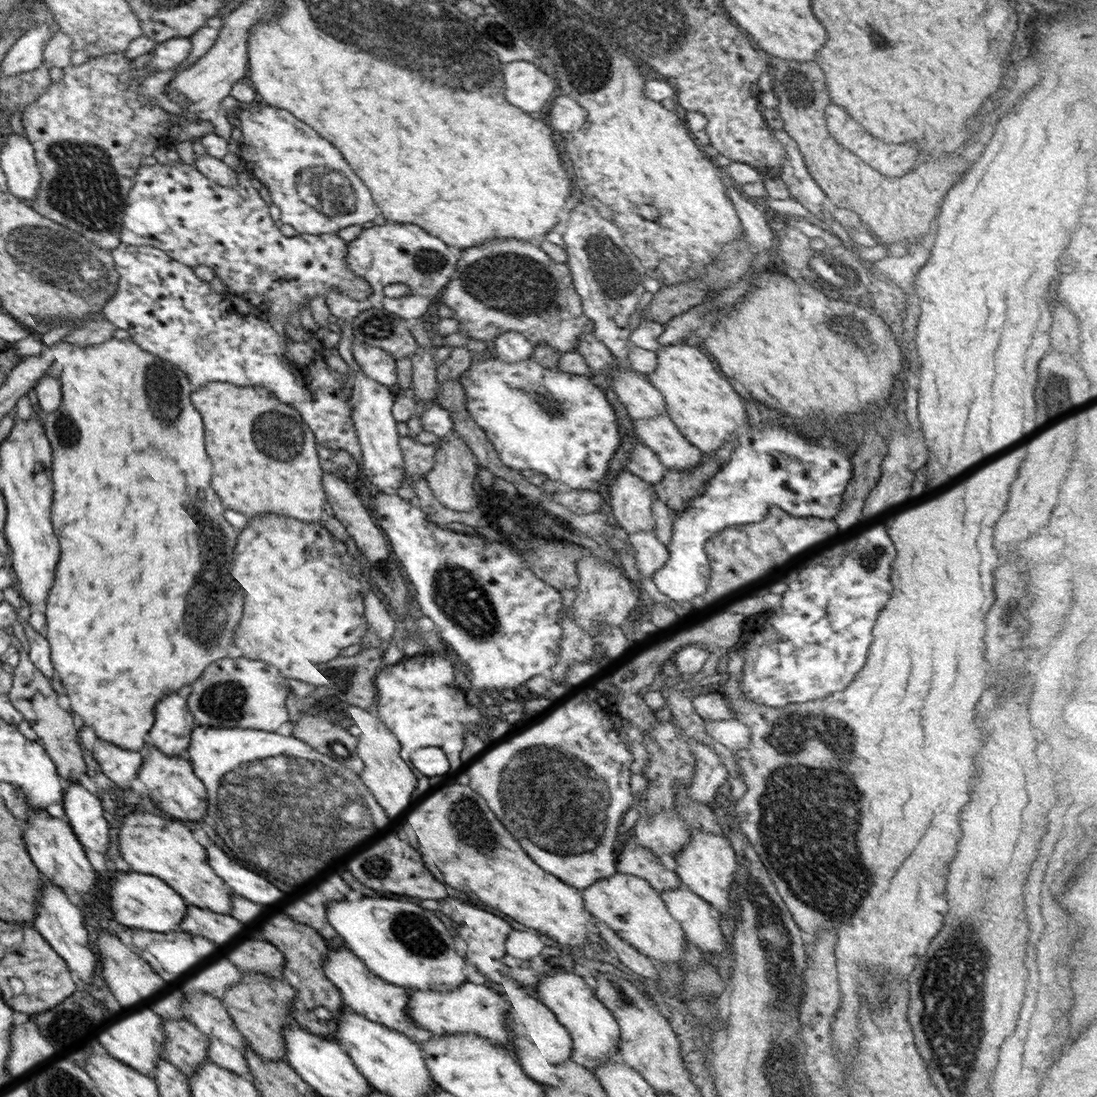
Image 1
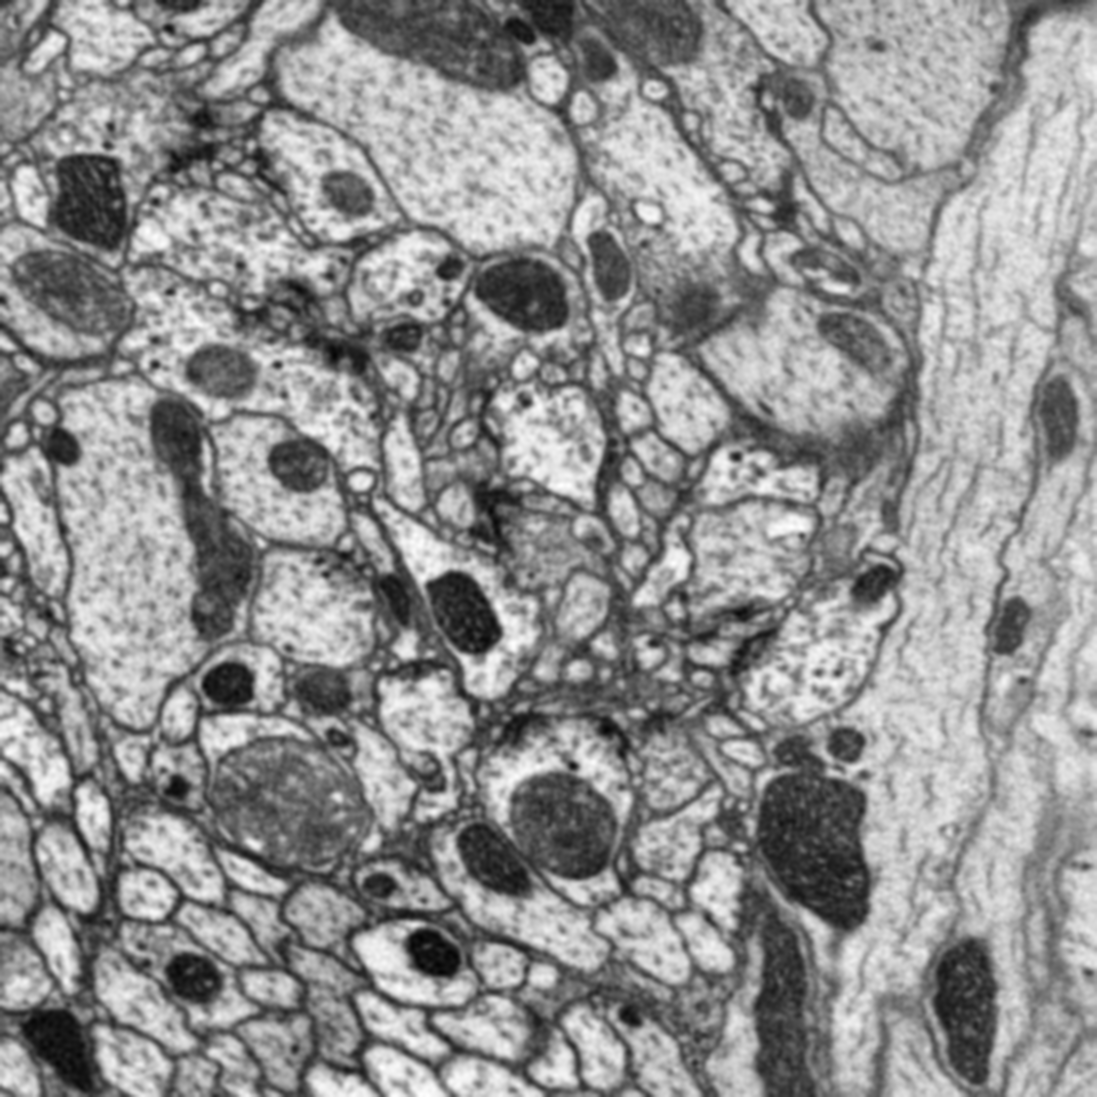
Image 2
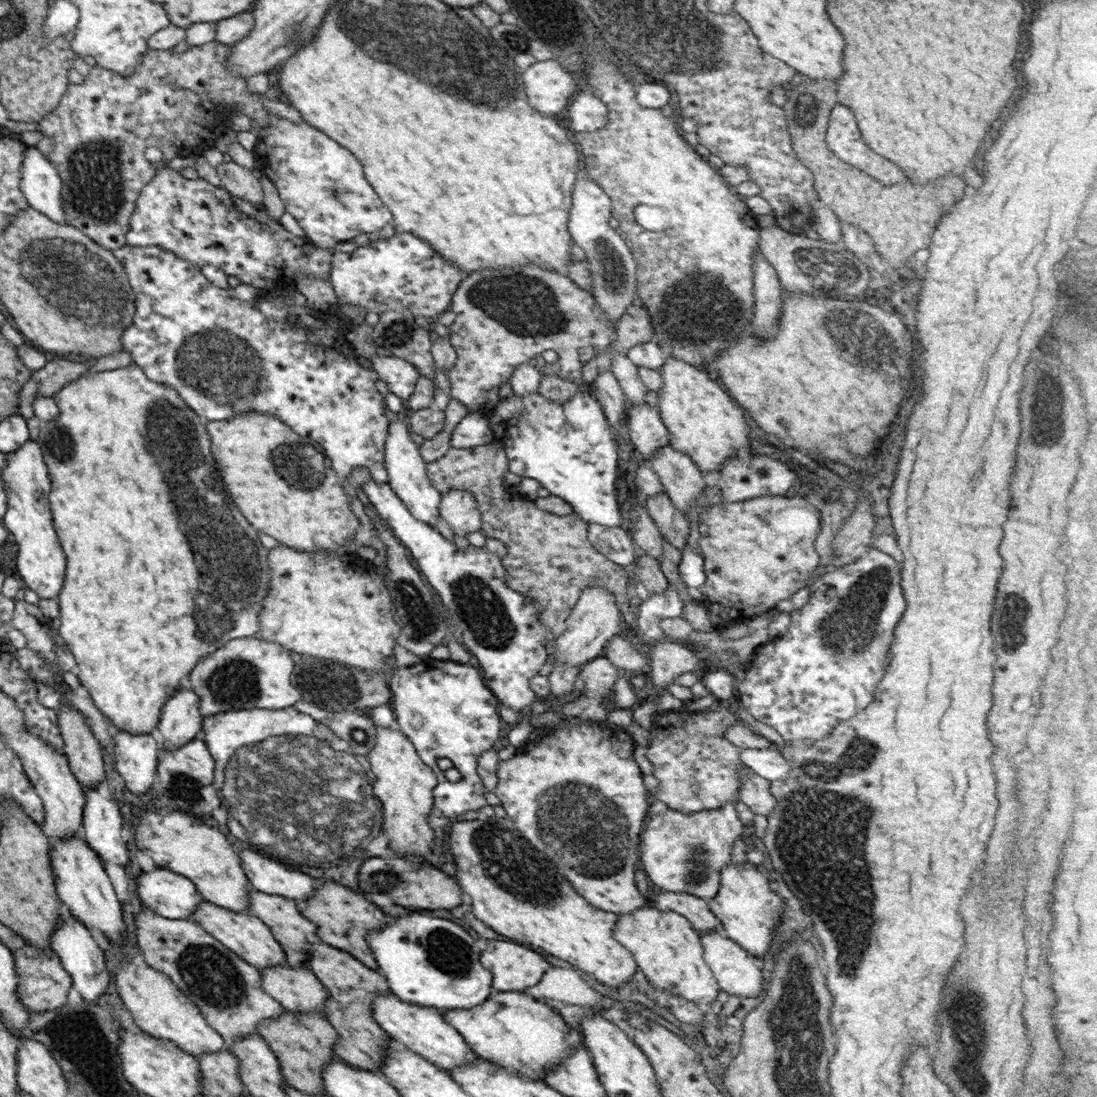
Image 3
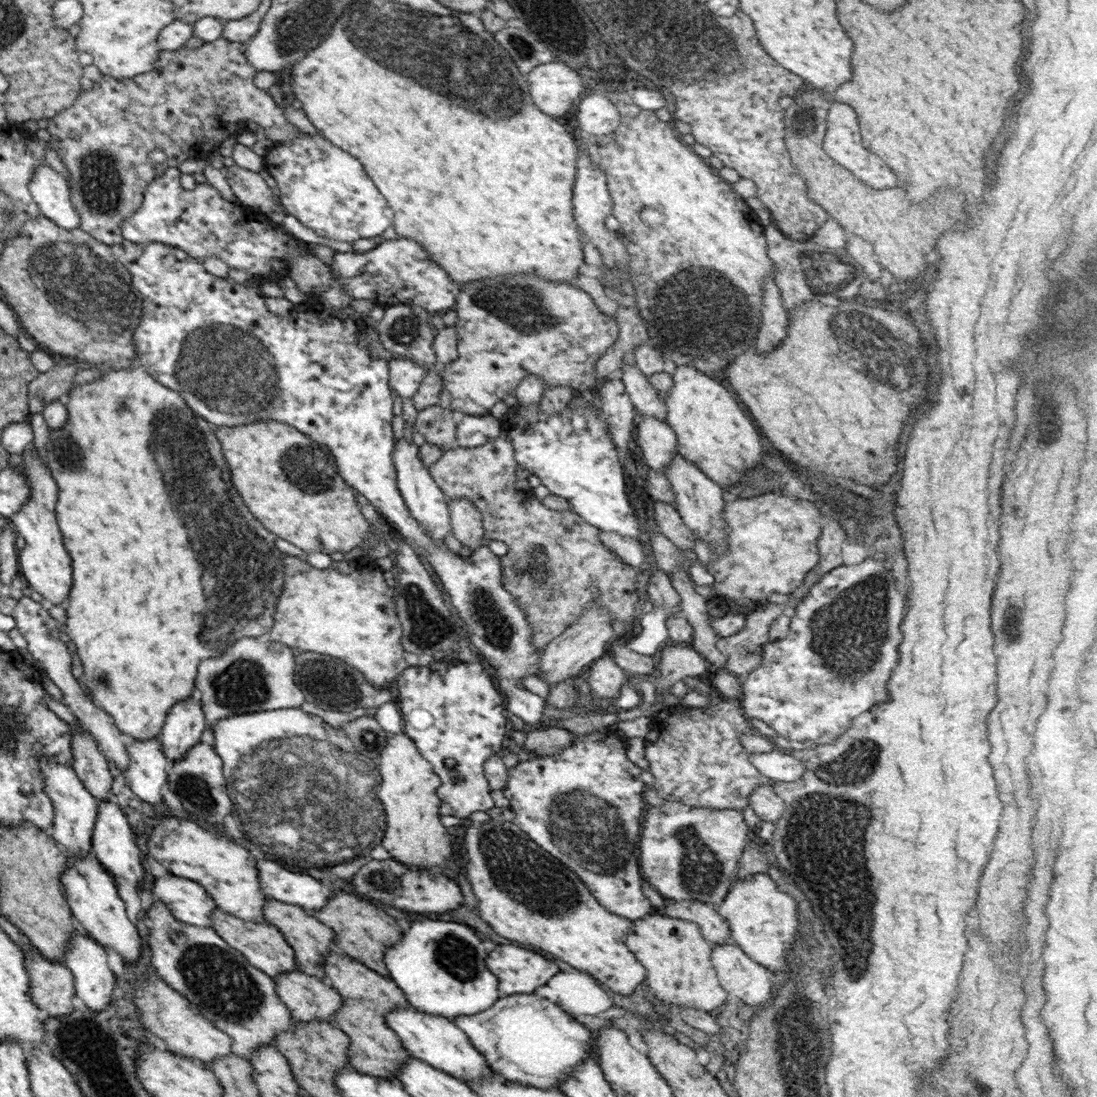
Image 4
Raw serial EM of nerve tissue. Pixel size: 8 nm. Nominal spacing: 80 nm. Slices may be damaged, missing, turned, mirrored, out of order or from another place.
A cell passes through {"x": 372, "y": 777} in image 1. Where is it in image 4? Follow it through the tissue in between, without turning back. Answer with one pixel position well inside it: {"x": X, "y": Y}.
{"x": 414, "y": 834}

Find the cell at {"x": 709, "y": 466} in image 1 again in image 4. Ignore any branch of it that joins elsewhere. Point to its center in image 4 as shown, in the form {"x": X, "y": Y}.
{"x": 668, "y": 518}

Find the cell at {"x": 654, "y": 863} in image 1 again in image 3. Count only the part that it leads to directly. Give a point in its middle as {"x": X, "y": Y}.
{"x": 695, "y": 909}

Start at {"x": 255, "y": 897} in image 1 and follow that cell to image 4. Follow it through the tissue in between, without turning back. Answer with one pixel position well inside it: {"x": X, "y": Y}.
{"x": 290, "y": 888}

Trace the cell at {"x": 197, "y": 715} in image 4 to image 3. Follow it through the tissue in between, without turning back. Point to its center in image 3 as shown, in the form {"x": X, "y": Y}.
{"x": 180, "y": 722}

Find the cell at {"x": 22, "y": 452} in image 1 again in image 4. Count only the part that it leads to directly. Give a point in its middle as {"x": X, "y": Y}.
{"x": 47, "y": 567}

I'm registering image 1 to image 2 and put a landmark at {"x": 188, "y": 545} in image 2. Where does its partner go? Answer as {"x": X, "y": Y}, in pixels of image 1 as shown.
{"x": 187, "y": 552}

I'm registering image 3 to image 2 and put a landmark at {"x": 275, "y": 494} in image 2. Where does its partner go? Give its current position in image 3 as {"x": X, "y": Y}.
{"x": 269, "y": 489}

